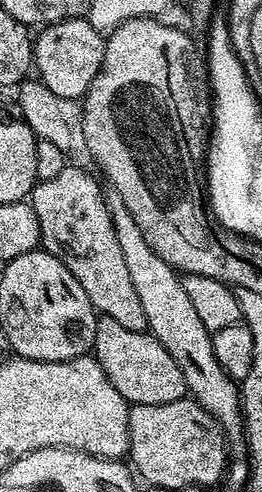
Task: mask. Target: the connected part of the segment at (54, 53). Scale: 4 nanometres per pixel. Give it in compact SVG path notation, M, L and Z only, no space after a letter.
M85 18L59 20L56 24L46 25L40 32L43 33L33 40L33 68L36 73L39 71L37 79L61 98L78 101L86 96L105 58L104 33L93 30Z

